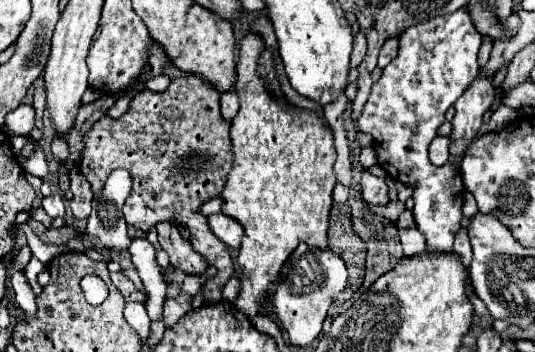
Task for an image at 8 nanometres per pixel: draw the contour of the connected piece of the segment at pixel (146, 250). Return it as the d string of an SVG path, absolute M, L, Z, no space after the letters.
M133 238L129 246L129 254L149 294L149 302L147 302L149 318L157 320L163 312L167 284L163 280L163 268L157 264L155 248L151 242L147 242L147 238Z

